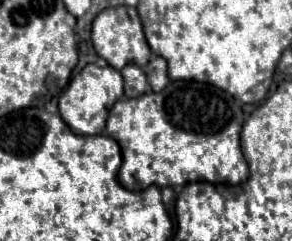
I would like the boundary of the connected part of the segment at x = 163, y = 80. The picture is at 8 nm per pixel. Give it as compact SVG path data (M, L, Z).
M153 57L145 67L143 67L149 85L153 91L161 91L167 83L169 83L169 75L167 75L167 61L163 57Z

